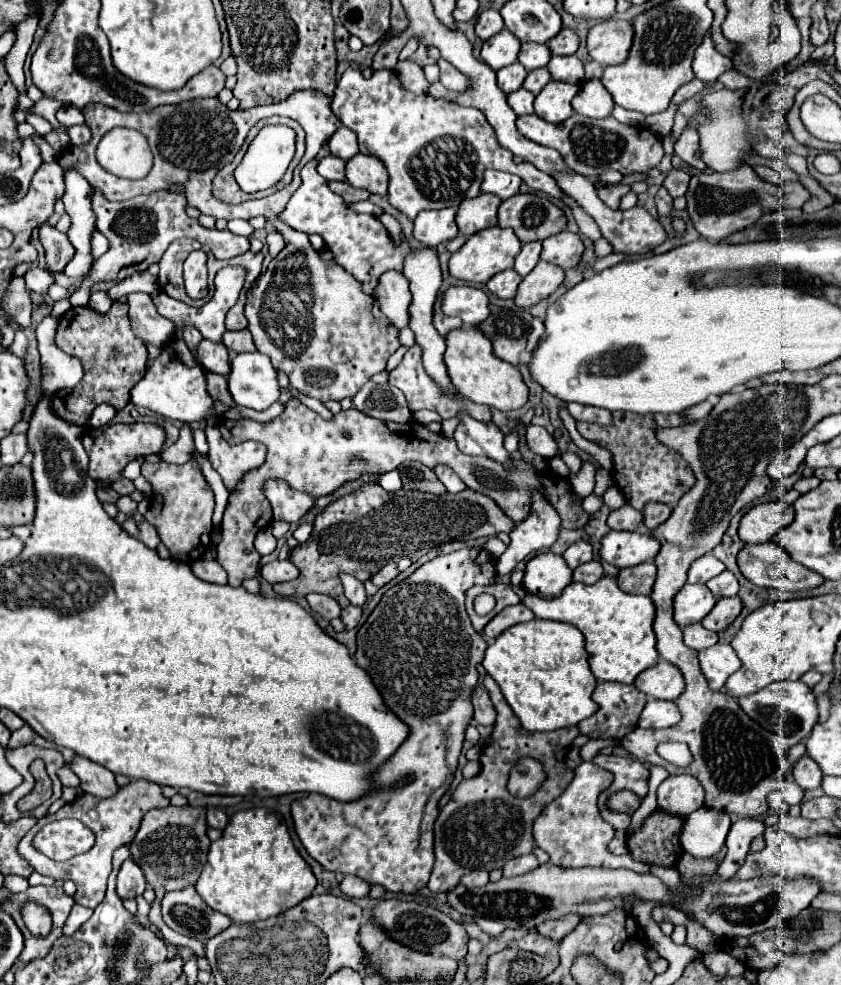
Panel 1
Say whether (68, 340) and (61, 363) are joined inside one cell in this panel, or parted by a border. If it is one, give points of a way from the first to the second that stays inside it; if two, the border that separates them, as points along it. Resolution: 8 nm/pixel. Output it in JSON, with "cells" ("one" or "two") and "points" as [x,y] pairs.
{"cells":"two","points":[[50,397],[59,390],[75,387],[84,376],[81,361],[77,357],[72,357],[56,347],[54,337],[59,319]]}

